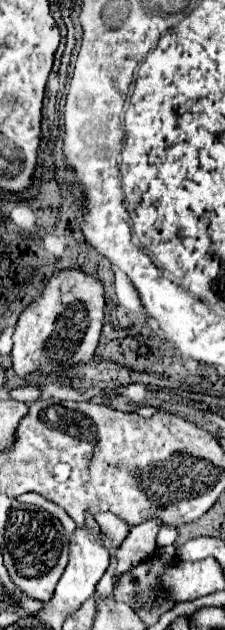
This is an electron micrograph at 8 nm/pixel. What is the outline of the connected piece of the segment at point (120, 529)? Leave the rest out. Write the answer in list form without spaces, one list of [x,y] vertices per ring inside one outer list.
[[[98,514],[96,522],[102,528],[102,532],[112,540],[112,544],[116,544],[116,546],[122,544],[122,540],[130,532],[130,526],[126,526],[118,516],[112,516],[112,514]]]

